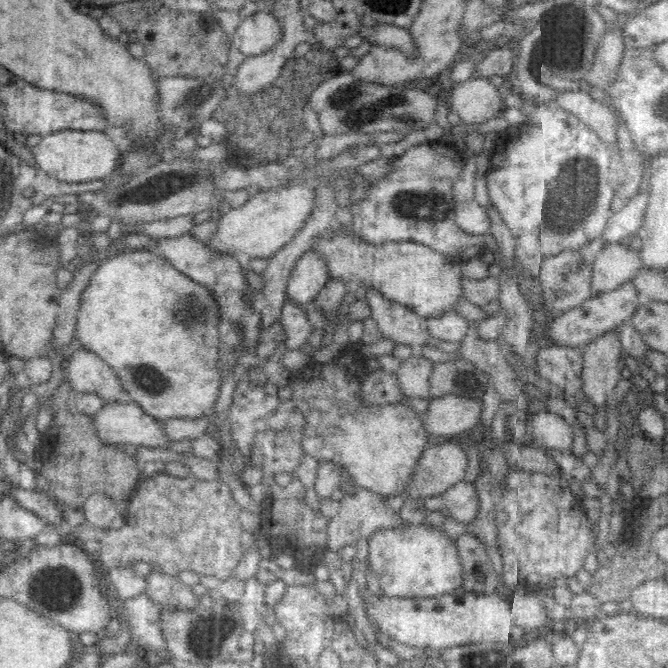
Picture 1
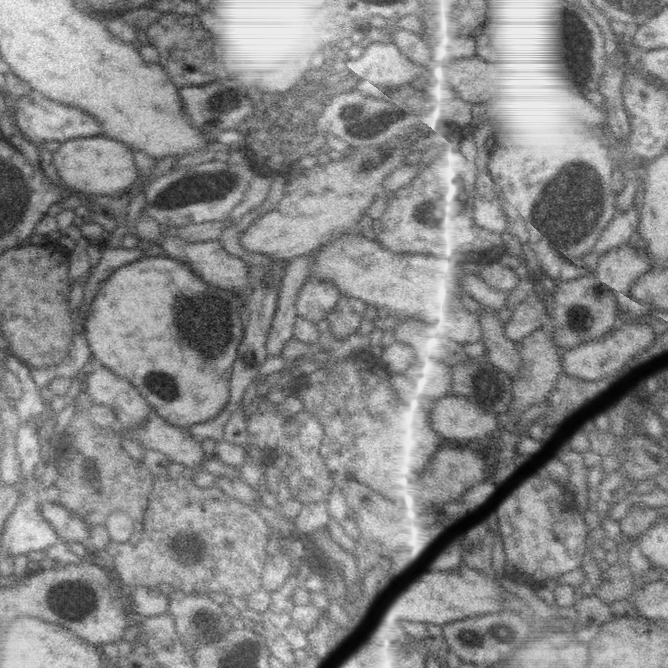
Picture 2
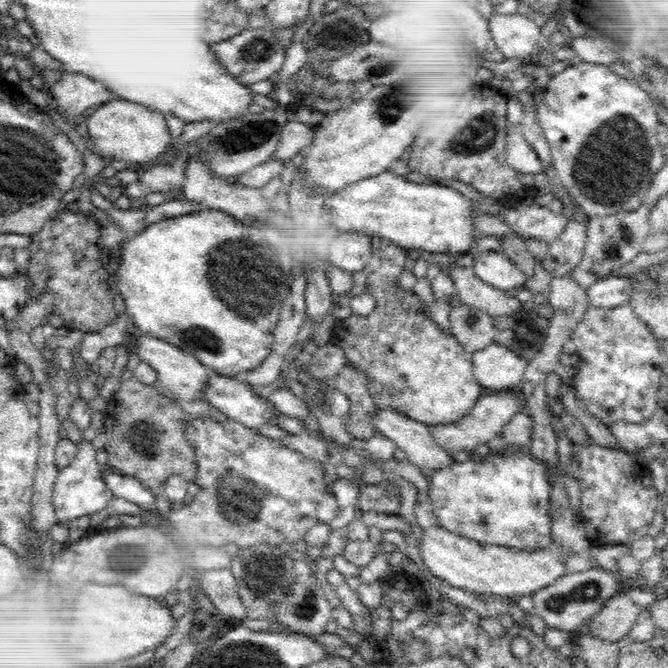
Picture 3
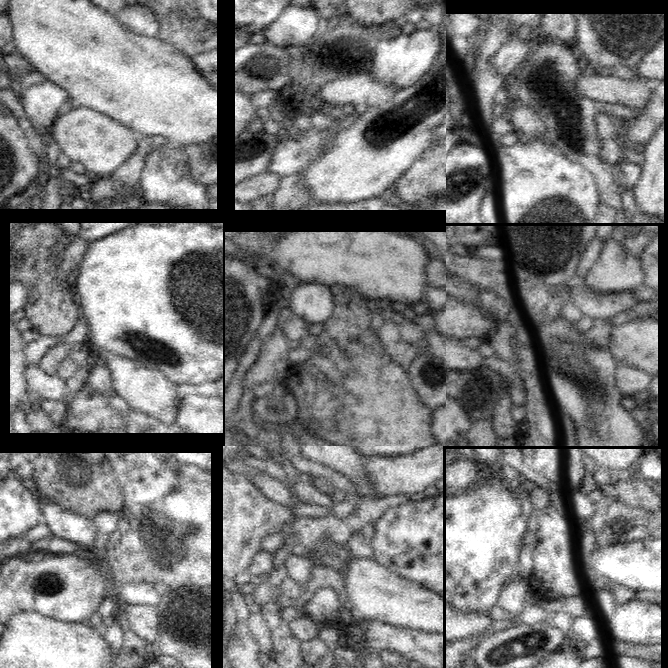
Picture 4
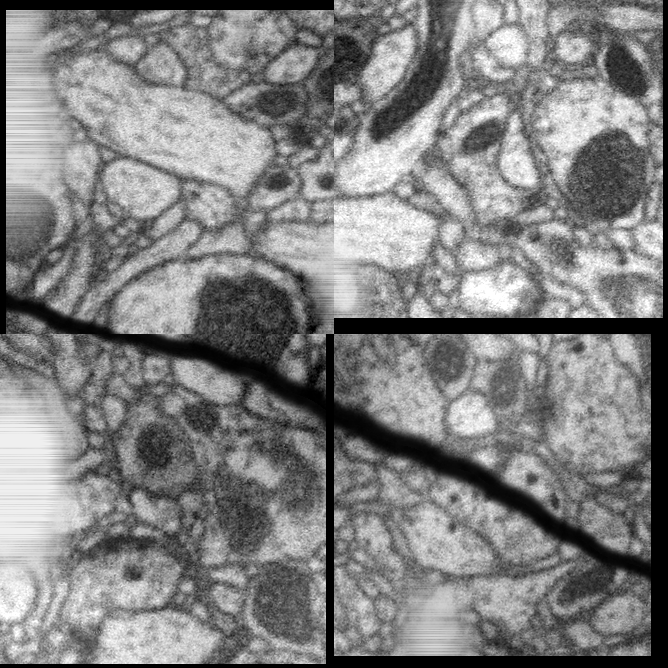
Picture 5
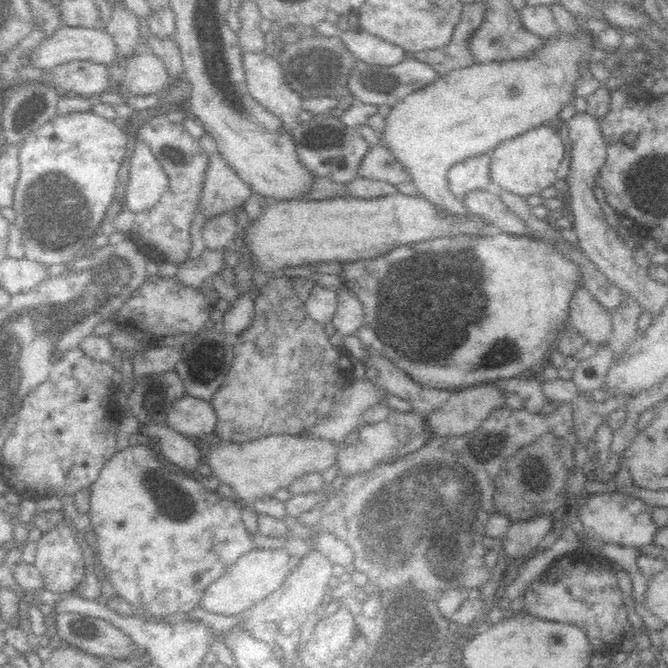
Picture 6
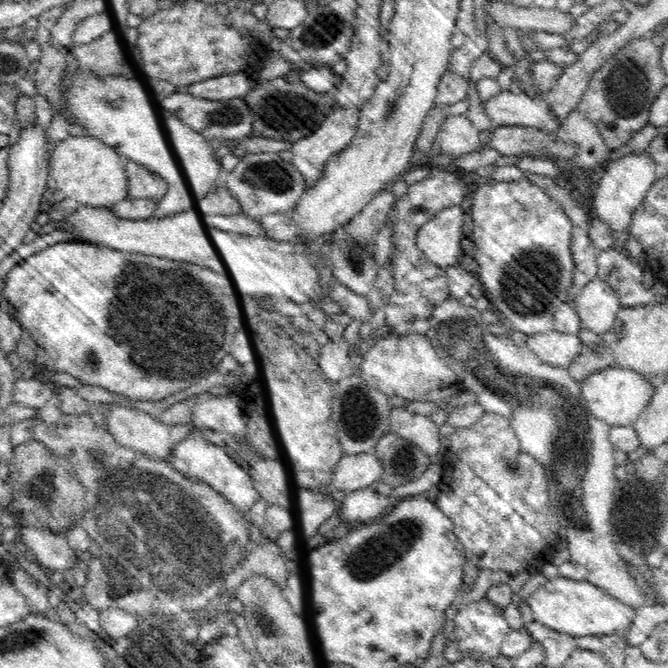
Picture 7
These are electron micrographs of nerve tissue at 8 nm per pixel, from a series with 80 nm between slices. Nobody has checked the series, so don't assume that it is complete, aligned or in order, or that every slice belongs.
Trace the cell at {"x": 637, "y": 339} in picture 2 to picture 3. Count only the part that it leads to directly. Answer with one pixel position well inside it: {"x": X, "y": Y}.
{"x": 612, "y": 293}

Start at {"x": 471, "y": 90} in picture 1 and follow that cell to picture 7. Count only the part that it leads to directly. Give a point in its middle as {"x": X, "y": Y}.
{"x": 457, "y": 137}

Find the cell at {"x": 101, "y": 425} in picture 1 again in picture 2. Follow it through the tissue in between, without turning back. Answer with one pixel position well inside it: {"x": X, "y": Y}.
{"x": 177, "y": 444}

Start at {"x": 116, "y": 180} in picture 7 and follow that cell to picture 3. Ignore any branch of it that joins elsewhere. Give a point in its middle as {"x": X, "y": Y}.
{"x": 125, "y": 131}

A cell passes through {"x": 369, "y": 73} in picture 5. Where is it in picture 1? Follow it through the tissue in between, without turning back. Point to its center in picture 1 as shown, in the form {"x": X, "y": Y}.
{"x": 436, "y": 30}

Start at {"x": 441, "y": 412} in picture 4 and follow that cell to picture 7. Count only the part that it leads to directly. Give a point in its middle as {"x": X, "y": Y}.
{"x": 354, "y": 473}

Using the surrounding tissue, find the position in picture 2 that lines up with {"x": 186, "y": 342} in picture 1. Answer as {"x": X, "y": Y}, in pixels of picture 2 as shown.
{"x": 199, "y": 350}

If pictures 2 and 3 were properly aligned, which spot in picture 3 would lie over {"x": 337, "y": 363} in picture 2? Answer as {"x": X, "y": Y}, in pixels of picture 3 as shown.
{"x": 378, "y": 306}

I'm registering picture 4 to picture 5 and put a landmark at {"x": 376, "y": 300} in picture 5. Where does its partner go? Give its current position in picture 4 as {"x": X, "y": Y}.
{"x": 350, "y": 319}

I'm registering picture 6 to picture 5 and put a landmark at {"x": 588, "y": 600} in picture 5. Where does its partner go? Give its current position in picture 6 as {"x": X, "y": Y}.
{"x": 102, "y": 648}

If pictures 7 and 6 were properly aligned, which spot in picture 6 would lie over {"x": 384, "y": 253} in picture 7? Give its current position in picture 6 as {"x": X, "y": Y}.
{"x": 195, "y": 199}

